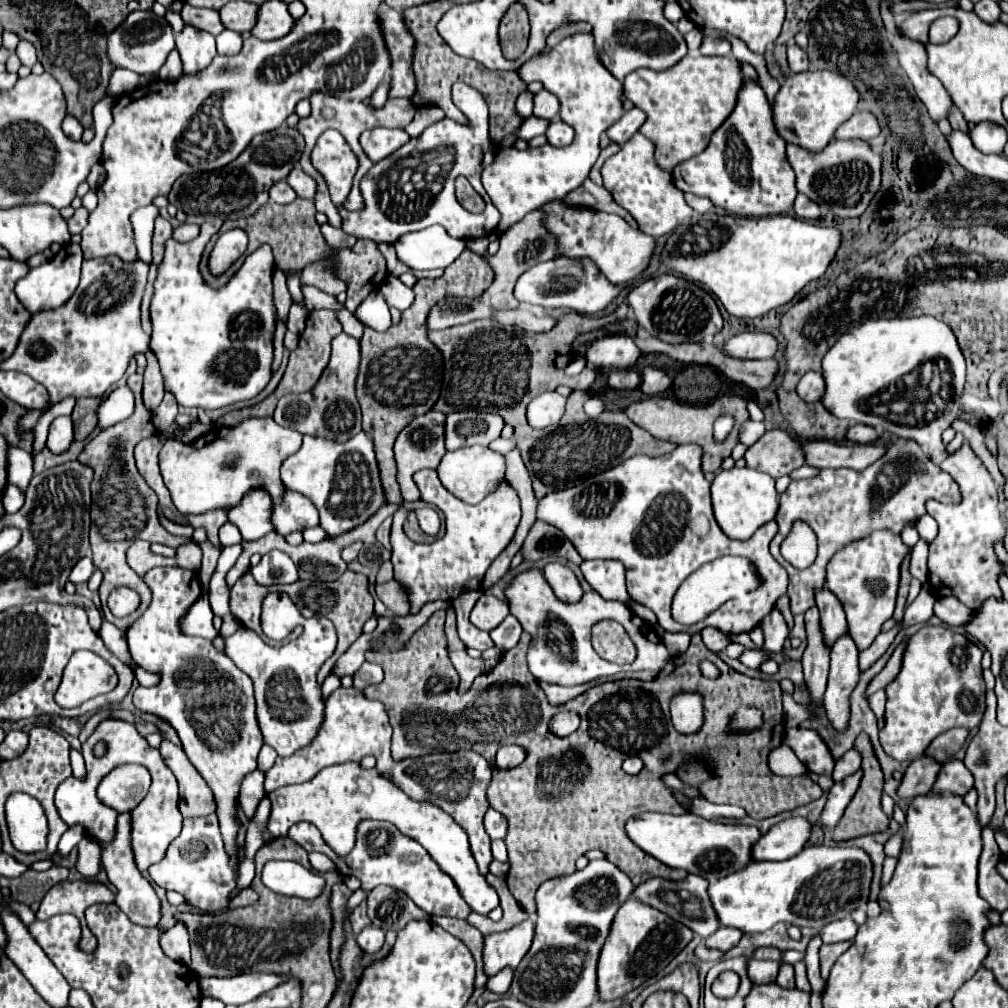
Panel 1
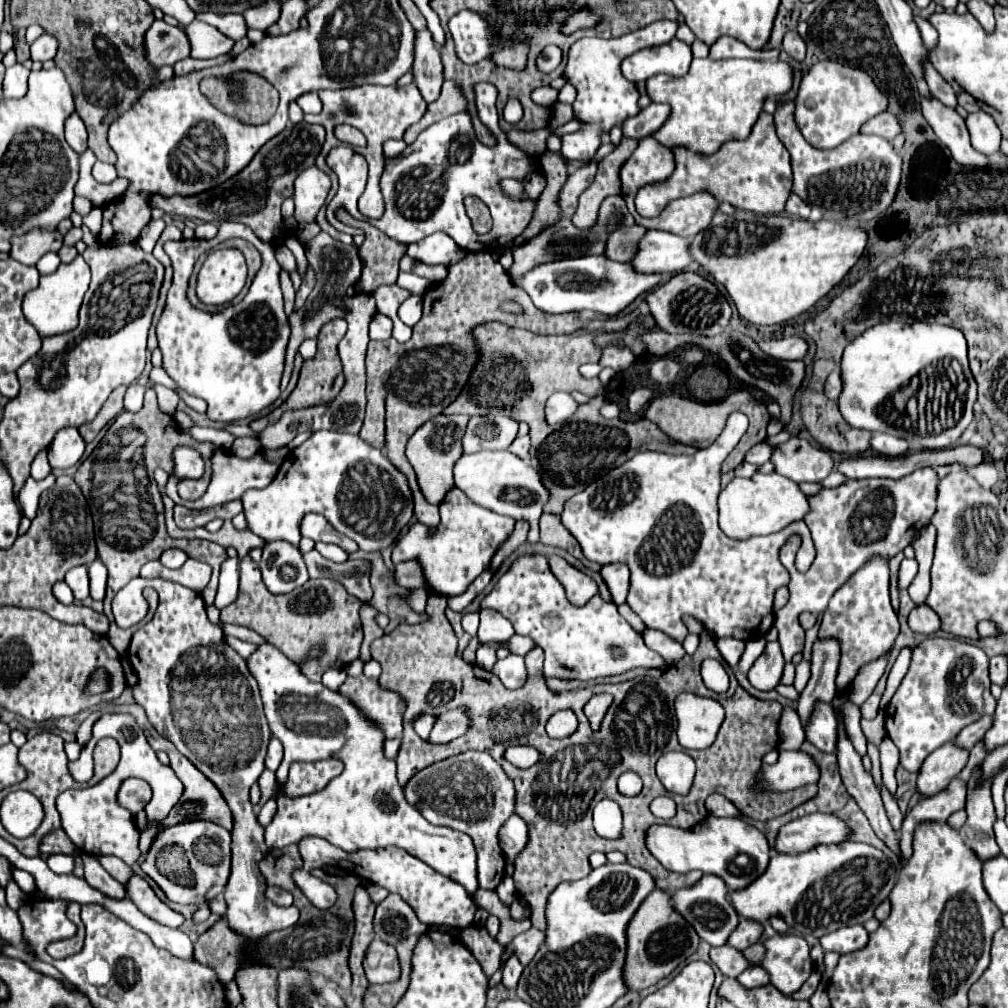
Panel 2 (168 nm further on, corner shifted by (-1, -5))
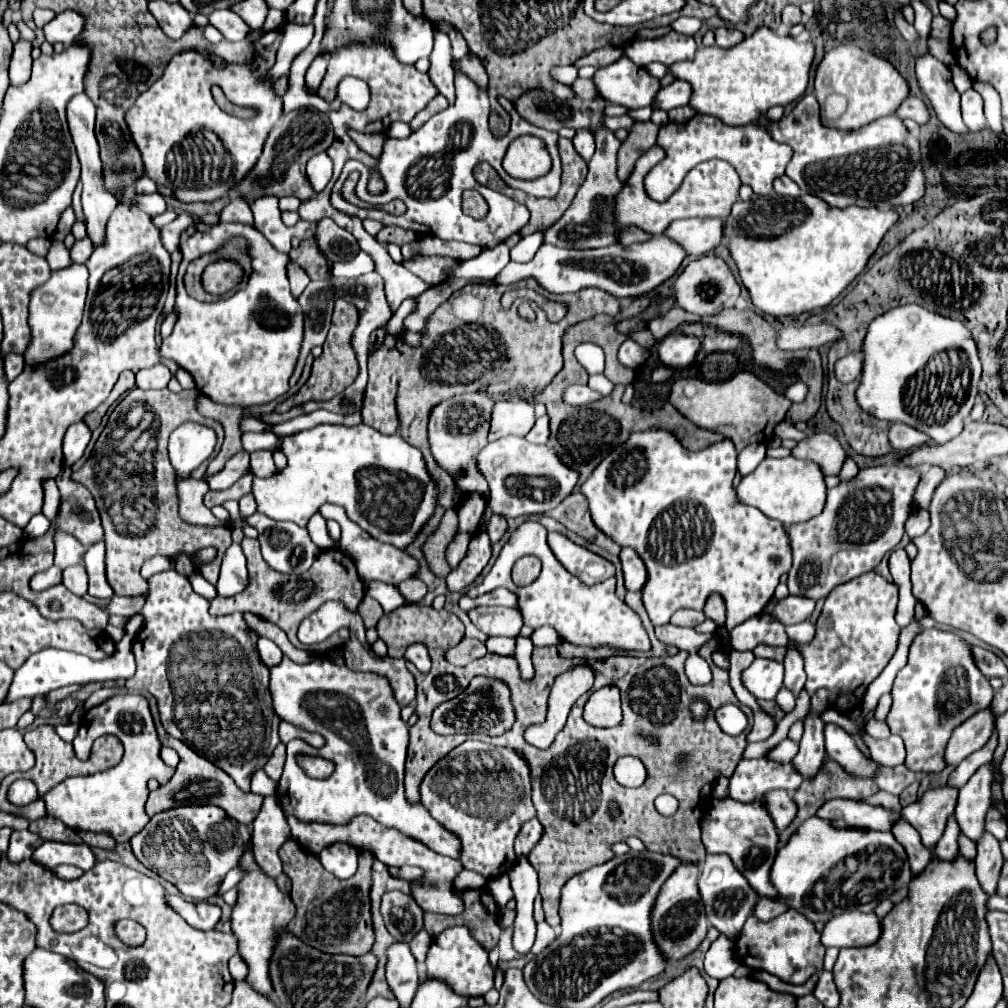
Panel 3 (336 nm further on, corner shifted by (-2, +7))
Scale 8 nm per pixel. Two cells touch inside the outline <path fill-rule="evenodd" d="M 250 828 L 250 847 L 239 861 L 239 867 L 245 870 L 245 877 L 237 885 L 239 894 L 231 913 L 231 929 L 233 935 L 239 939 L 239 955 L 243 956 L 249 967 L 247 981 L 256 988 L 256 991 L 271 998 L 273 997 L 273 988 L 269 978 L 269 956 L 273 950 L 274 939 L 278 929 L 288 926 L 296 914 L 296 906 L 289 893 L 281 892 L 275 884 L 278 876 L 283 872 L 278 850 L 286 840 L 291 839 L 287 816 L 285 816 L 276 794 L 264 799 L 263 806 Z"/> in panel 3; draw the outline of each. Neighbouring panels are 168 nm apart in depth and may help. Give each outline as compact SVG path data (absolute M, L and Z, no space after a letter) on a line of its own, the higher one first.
M276 794L264 799L263 806L250 828L250 848L256 864L275 882L283 872L278 850L286 840L291 839L287 816Z
M250 847L239 861L239 867L245 870L245 877L237 885L239 894L231 913L231 929L233 935L239 939L239 955L243 956L249 967L247 981L256 988L256 991L271 998L273 988L269 978L269 956L271 956L278 929L288 926L290 920L295 917L296 906L289 893L281 892L273 879L263 873L260 866L256 864Z

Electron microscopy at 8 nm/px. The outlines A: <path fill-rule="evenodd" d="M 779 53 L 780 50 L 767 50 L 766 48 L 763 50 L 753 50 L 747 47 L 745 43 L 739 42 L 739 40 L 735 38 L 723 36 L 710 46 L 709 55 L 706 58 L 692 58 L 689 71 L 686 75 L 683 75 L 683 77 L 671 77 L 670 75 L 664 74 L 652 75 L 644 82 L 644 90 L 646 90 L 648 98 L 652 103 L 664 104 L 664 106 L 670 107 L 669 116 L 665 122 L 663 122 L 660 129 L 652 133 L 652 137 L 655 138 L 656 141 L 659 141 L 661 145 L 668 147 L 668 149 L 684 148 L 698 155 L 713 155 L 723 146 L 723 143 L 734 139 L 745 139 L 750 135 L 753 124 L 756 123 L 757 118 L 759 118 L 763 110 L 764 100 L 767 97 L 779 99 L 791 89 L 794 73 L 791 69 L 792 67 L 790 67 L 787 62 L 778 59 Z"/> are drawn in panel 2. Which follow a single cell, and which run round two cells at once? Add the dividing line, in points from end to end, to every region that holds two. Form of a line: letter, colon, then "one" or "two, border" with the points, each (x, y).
A: two, border (708, 56), (713, 59), (733, 57), (757, 60), (770, 59), (772, 61), (778, 59)

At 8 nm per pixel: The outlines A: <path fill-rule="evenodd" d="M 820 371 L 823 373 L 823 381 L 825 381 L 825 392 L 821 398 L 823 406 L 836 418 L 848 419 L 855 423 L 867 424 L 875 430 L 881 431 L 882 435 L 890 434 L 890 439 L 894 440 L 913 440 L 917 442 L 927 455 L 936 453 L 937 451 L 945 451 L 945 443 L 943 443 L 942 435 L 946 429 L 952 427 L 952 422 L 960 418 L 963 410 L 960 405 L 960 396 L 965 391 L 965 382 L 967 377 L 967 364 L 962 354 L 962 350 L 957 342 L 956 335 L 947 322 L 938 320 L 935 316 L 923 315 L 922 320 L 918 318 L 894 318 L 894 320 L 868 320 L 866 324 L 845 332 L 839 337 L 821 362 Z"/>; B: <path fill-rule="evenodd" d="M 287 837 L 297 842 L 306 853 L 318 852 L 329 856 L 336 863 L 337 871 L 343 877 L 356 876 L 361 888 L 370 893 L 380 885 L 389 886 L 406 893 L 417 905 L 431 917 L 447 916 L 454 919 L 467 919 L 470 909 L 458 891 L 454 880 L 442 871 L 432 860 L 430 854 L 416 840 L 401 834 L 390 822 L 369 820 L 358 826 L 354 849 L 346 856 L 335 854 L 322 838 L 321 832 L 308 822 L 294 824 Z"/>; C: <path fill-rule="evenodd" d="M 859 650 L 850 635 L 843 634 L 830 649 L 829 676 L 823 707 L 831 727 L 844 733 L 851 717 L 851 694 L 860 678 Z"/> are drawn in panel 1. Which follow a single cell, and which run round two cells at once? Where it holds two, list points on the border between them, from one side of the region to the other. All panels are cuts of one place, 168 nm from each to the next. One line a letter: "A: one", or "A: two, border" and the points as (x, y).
A: one
B: one
C: one

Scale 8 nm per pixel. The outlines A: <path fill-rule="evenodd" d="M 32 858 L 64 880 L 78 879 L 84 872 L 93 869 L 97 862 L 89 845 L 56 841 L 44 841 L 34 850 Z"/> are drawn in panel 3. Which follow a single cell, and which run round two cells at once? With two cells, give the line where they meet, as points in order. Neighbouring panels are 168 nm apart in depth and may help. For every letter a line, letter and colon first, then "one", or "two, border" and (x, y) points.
A: two, border (53, 870), (56, 866), (65, 863), (75, 865), (85, 871)

